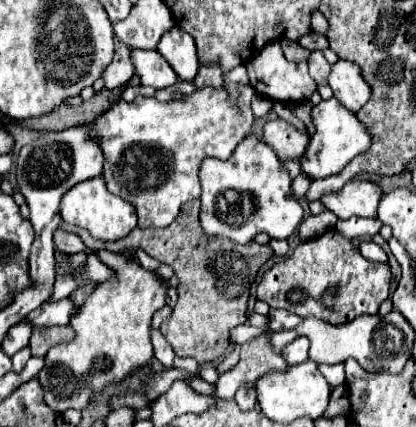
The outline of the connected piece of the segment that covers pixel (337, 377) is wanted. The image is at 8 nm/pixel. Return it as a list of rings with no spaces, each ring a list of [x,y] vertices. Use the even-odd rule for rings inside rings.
[[[319,364],[319,370],[321,374],[325,376],[325,380],[331,384],[331,386],[337,386],[337,384],[345,384],[345,370],[343,370],[343,364]]]

